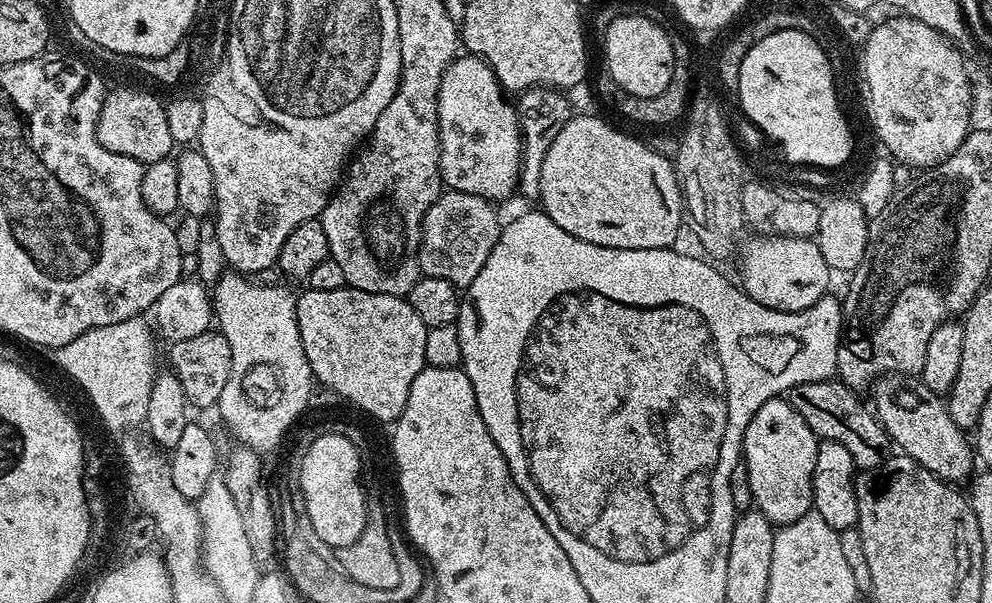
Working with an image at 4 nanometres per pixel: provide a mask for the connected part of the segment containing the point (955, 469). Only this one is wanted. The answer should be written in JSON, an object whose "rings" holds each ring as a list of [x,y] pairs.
{"rings":[[[892,372],[876,381],[870,395],[876,419],[903,455],[914,458],[918,466],[930,470],[930,474],[945,484],[960,486],[964,479],[967,481],[973,475],[974,448],[969,437],[968,440],[964,437],[967,436],[965,429],[960,428],[954,418],[950,418],[947,403],[939,393],[927,388],[923,380]]]}

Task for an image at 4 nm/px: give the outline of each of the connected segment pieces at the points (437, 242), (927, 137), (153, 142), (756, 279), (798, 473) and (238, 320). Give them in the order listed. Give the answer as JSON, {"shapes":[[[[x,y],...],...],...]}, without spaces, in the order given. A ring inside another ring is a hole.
{"shapes":[[[[451,190],[441,191],[440,197],[430,206],[420,227],[418,263],[421,273],[434,278],[446,278],[458,290],[467,290],[478,278],[478,270],[486,266],[490,250],[500,237],[502,220],[496,217],[493,201],[483,200],[474,194]]],[[[882,20],[876,36],[863,41],[864,76],[862,88],[866,92],[862,108],[868,111],[868,120],[876,136],[888,147],[887,155],[893,161],[901,160],[915,170],[927,170],[941,164],[962,146],[968,137],[971,122],[971,86],[966,78],[965,57],[953,41],[936,36],[932,28],[924,28],[917,20]]],[[[116,88],[113,92],[111,89],[105,95],[96,123],[96,137],[102,146],[106,146],[106,150],[114,154],[126,154],[145,166],[167,160],[174,152],[162,100],[148,92],[139,92],[136,88]]],[[[759,234],[753,235],[753,237],[753,240],[745,239],[739,249],[740,277],[738,280],[744,293],[750,298],[754,298],[754,302],[762,302],[762,306],[770,306],[774,310],[783,312],[801,312],[814,306],[814,302],[818,302],[826,295],[829,291],[830,269],[826,259],[822,258],[822,251],[819,250],[815,239],[803,236],[762,236]]],[[[777,398],[767,400],[750,418],[750,422],[744,431],[742,445],[742,463],[748,471],[748,481],[752,491],[752,502],[755,511],[766,514],[768,521],[773,526],[783,526],[798,522],[798,518],[809,515],[813,511],[812,506],[812,475],[814,474],[814,458],[818,454],[818,438],[802,414],[790,406],[787,399]]],[[[235,270],[225,271],[211,289],[214,320],[218,330],[230,342],[230,378],[222,390],[218,411],[228,428],[246,448],[265,454],[280,444],[288,427],[309,407],[308,399],[314,385],[312,367],[302,346],[302,334],[296,321],[296,296],[288,288],[276,284],[255,284],[255,279]]]]}

